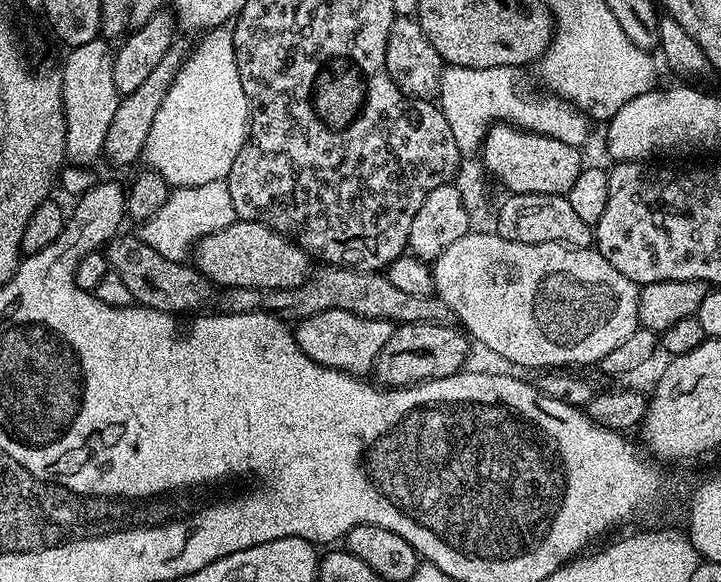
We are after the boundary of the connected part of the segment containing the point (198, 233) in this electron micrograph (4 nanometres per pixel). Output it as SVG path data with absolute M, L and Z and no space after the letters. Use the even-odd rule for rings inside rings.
M223 180L208 182L205 185L175 189L165 205L139 225L138 235L146 246L162 254L162 258L184 262L189 259L199 240L230 226L237 218L234 202L230 202L227 183Z

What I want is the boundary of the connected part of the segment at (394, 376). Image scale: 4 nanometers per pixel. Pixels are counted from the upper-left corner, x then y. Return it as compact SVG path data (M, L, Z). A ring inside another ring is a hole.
M401 324L394 327L390 342L382 346L376 359L374 376L385 388L408 388L427 380L453 376L468 360L470 340L452 324ZM380 379L380 380L379 380Z

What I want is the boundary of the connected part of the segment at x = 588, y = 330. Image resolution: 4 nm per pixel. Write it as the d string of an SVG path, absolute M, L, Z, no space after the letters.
M470 230L447 250L442 250L430 267L435 295L450 306L459 327L475 343L477 340L485 344L494 355L520 368L564 370L576 366L572 364L599 365L610 350L622 346L640 327L640 288L626 274L618 274L595 247L570 248L558 242L527 244L507 240L492 230Z

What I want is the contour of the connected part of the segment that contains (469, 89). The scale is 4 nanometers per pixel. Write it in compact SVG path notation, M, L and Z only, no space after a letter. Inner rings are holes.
M506 66L445 67L438 107L446 122L450 122L450 130L454 133L454 142L458 142L461 157L468 158L475 148L477 151L483 145L484 135L494 122L513 124L523 132L558 138L558 142L566 142L566 146L575 148L580 148L587 142L590 120L585 113L575 108L569 100L561 100L555 94L539 96L536 92L523 92L516 74L516 68Z

